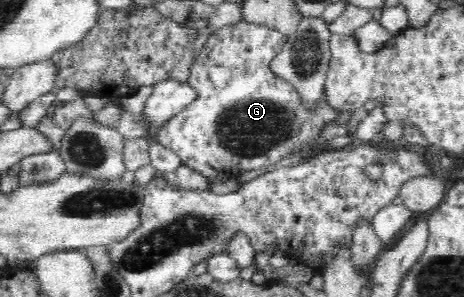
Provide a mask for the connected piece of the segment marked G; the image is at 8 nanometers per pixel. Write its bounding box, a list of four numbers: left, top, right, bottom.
[151,20,358,182]

